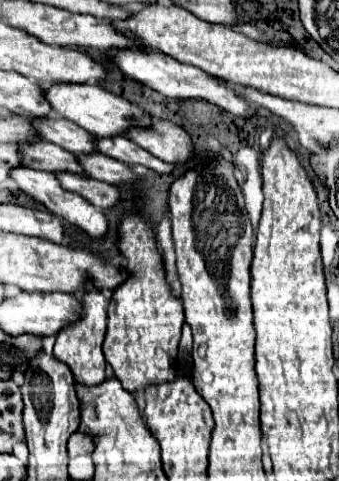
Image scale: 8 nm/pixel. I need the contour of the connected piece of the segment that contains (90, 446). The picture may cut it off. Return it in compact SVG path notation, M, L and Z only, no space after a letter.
M76 431L68 441L68 455L90 455L90 451L94 451L94 439L90 439L90 435L82 435L80 431Z

